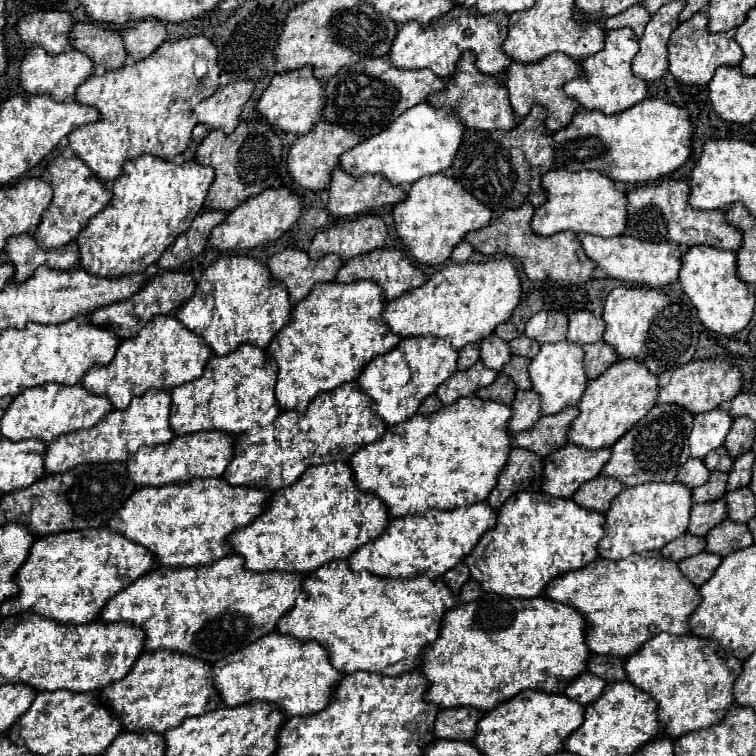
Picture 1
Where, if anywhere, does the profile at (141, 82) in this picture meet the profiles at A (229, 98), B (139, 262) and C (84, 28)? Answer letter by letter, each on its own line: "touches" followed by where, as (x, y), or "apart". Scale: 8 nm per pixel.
A: touches (199, 103)
B: touches (137, 157)
C: touches (110, 69)

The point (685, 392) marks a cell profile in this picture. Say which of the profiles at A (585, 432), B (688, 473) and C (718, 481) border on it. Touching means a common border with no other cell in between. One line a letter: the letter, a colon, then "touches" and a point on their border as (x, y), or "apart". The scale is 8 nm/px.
A: touches (657, 396)
B: apart
C: apart

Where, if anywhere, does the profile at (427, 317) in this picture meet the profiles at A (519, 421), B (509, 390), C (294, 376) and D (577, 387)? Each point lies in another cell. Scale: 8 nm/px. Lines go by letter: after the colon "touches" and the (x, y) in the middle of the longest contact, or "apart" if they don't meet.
A: apart
B: apart
C: touches (386, 323)
D: apart

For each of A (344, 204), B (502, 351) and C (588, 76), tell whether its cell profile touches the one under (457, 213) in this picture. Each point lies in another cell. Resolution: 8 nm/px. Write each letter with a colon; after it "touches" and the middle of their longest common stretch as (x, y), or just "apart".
A: touches (403, 199)
B: apart
C: apart

